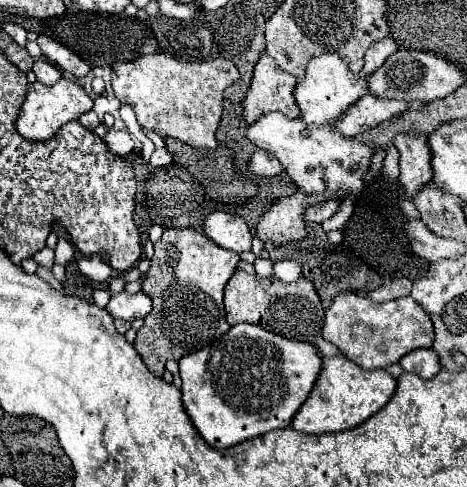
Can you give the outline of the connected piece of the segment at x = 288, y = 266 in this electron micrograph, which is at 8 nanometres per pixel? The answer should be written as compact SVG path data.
M284 260L284 262L274 262L274 276L280 278L282 282L294 282L300 276L300 266L292 260Z

